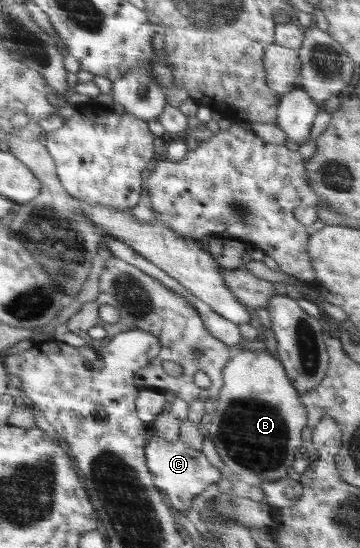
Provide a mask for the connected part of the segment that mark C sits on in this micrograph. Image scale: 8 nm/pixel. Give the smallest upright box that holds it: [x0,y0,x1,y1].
[145,435,224,511]

